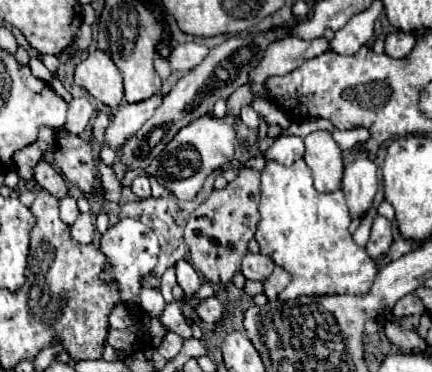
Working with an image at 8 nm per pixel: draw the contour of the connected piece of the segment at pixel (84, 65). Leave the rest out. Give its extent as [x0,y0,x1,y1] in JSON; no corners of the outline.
[74,50,122,110]

